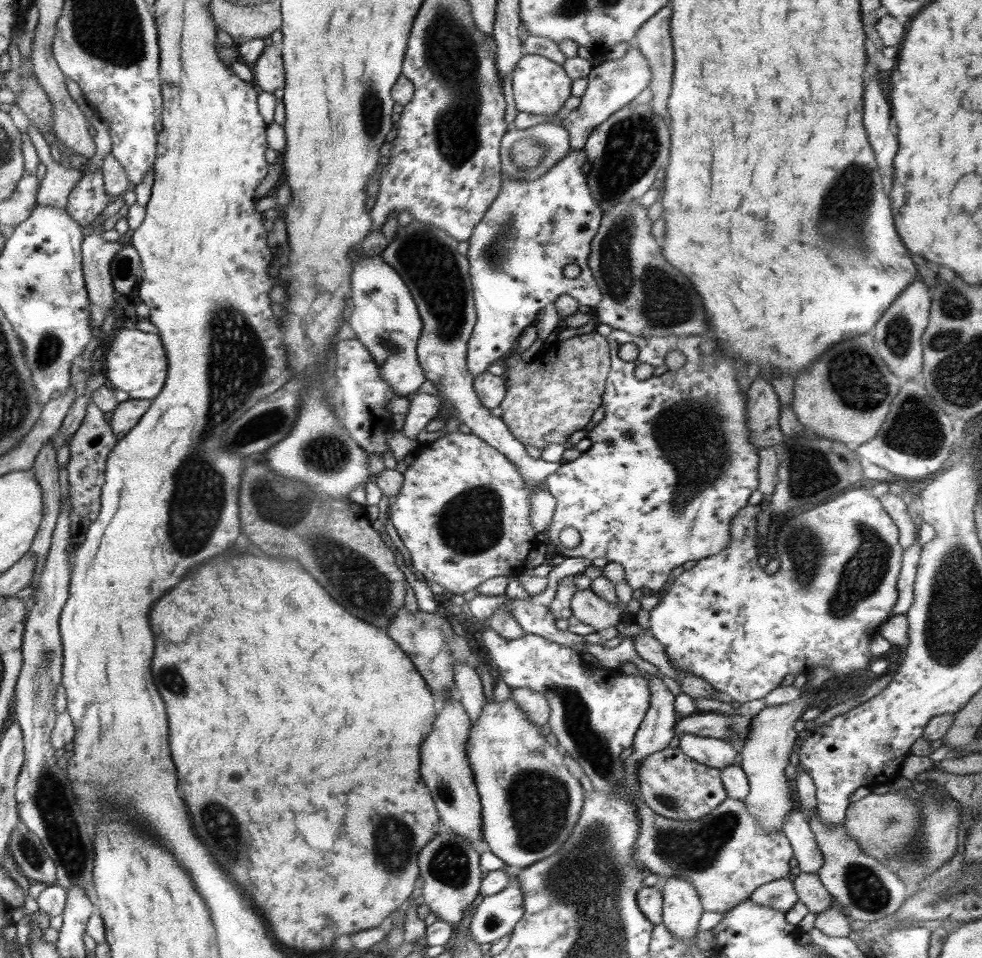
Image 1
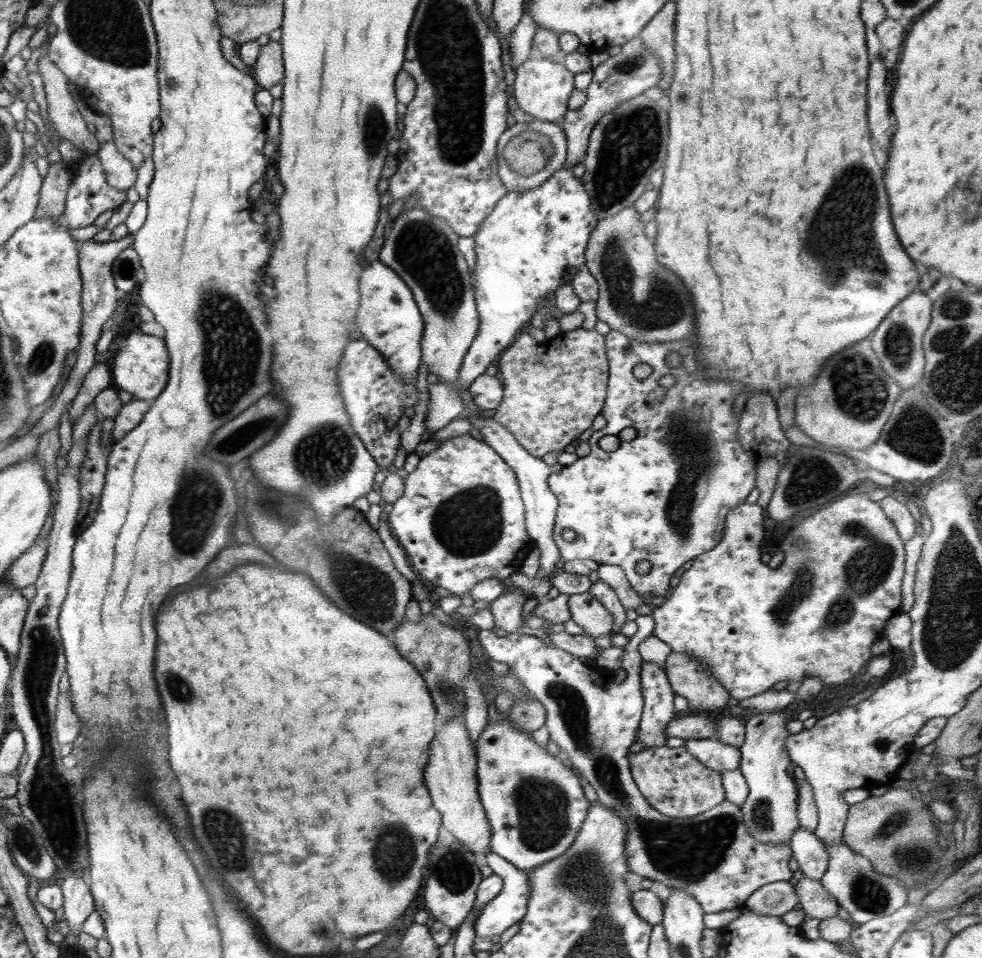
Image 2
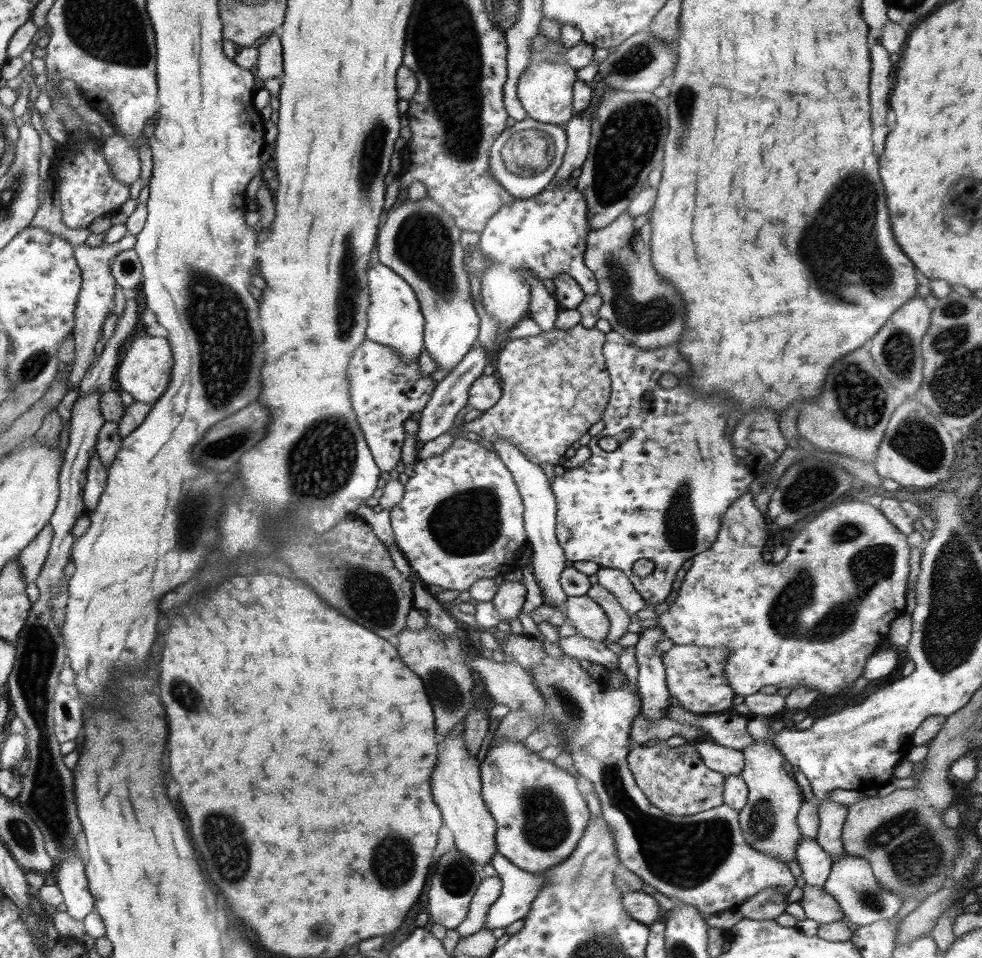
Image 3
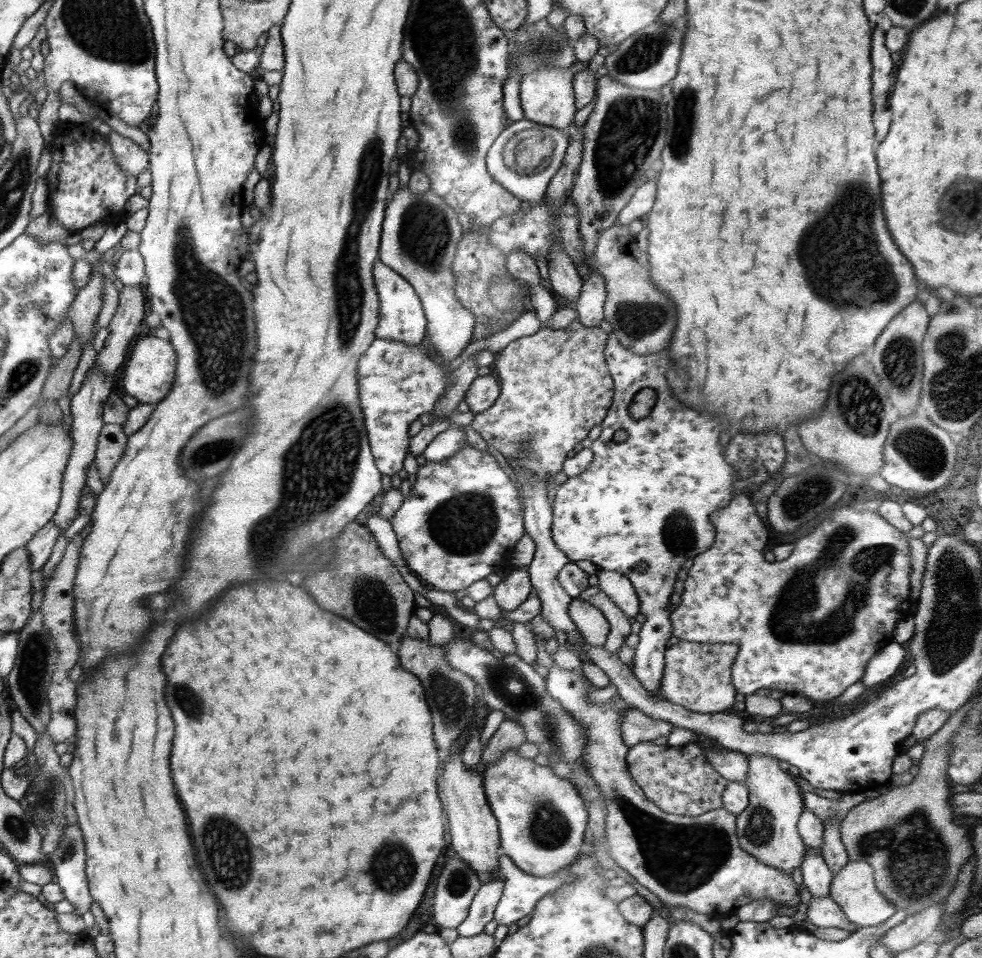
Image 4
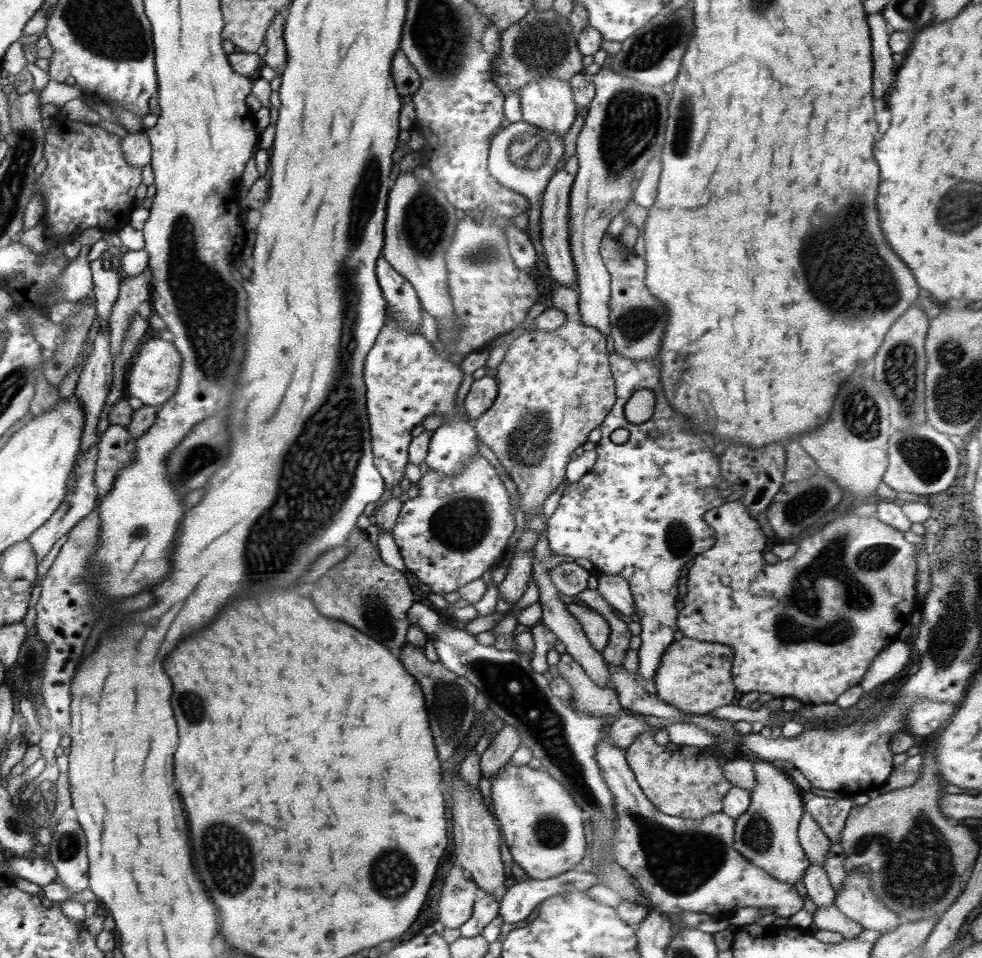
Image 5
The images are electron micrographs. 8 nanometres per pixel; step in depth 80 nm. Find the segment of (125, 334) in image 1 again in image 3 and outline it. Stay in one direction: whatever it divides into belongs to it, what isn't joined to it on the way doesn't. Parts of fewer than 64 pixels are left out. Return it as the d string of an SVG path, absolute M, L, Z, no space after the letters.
M138 336L132 339L130 346L121 356L117 383L122 392L128 392L135 401L154 404L162 397L171 379L173 358L170 344L166 338L154 336Z

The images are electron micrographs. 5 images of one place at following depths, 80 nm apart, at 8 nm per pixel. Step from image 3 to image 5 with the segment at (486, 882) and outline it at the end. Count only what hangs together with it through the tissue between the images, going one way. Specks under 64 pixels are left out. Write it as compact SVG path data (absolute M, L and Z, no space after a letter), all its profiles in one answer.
M482 892L474 903L470 918L459 928L464 938L475 938L482 934L483 928L499 915L500 903L493 894Z

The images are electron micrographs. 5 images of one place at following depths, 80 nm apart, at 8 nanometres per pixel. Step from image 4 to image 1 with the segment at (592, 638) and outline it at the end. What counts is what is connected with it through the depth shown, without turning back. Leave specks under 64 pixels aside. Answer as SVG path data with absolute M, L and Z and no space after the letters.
M592 589L577 590L571 601L571 613L584 624L589 624L593 632L616 626L627 615L625 606L604 601Z

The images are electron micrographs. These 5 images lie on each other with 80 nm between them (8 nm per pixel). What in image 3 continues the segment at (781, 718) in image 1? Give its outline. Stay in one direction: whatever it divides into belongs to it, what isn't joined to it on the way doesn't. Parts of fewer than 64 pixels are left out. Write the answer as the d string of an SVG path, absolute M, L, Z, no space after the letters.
M752 716L747 721L747 733L755 742L742 750L744 766L740 775L745 780L749 793L747 804L739 811L739 824L746 843L752 849L779 858L789 865L790 862L794 862L794 851L800 843L801 833L797 815L804 797L795 777L790 776L782 767L787 760L773 745L776 734L770 730L773 720L771 716Z

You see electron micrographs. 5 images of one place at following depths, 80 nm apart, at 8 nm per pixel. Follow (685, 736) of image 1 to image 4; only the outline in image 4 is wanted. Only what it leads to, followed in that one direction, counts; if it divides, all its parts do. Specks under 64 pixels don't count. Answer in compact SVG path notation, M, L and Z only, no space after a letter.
M704 747L705 755L710 761L711 767L717 770L727 781L746 783L748 774L747 755L728 749L724 751L713 750Z

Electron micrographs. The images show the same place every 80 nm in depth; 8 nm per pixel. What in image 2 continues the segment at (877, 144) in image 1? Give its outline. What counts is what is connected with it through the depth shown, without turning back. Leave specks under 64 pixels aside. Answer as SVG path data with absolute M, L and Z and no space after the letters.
M882 58L870 64L870 78L868 78L868 122L874 140L882 146L884 152L890 152L890 102L888 102L888 72Z

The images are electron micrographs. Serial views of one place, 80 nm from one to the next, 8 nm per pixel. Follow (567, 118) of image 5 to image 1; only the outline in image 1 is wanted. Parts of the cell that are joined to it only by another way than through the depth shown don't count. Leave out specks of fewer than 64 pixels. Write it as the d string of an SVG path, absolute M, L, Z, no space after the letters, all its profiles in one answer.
M524 54L516 63L512 86L516 108L520 112L528 114L541 114L542 116L554 117L565 105L571 95L572 79L566 74L563 65L552 62L538 54Z

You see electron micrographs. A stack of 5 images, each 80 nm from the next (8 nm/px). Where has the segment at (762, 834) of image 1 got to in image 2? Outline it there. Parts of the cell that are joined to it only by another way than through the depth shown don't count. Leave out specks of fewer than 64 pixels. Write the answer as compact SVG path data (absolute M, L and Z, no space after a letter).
M632 615L637 623L637 632L631 636L630 641L626 645L626 661L625 669L627 671L627 676L622 681L614 681L612 675L607 669L602 668L597 670L596 667L592 667L583 662L581 658L562 650L556 646L548 646L542 639L536 636L526 635L522 633L518 634L503 634L496 629L492 630L481 630L479 632L478 638L481 642L482 648L485 650L485 654L488 654L492 660L496 662L502 662L502 664L508 664L509 671L529 690L529 694L533 696L538 702L542 703L546 711L546 722L545 725L549 730L549 738L552 739L558 746L560 746L563 752L568 754L572 765L578 769L578 772L588 780L592 788L596 790L598 795L598 803L602 807L612 808L612 811L628 825L628 836L626 836L626 862L628 862L628 867L630 867L630 872L640 875L644 879L650 879L651 881L659 882L668 887L668 889L680 889L680 891L687 892L700 906L705 913L708 912L720 912L721 910L732 910L742 908L743 904L748 900L748 897L762 886L776 883L779 881L788 881L793 877L793 872L789 868L790 857L793 856L792 850L789 845L772 845L770 843L762 843L758 839L750 836L750 831L748 831L748 826L744 823L744 814L740 811L740 807L724 801L718 807L711 808L703 814L698 814L692 818L668 818L664 814L658 813L654 810L654 807L650 806L644 798L644 795L639 791L633 776L631 775L631 768L629 767L629 760L626 754L628 754L628 748L632 746L637 740L637 732L639 730L639 722L641 721L641 716L643 713L644 697L642 696L642 685L641 685L641 662L642 657L640 656L638 647L639 644L646 640L650 635L653 634L655 627L655 622L652 615Z

